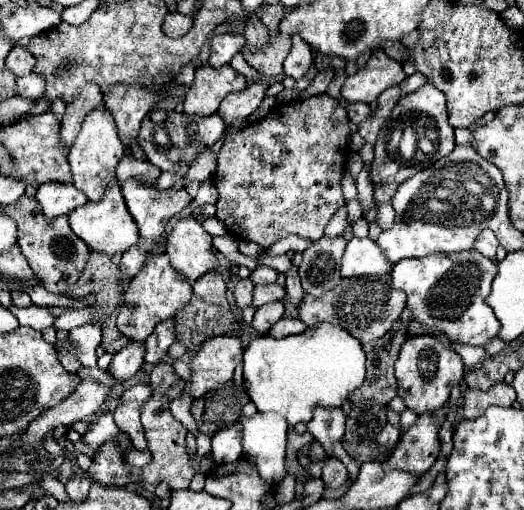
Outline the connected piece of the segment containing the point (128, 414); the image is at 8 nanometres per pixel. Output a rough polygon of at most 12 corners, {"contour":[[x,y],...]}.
{"contour":[[148,384],[130,386],[114,410],[116,426],[138,448],[146,448],[140,408]]}

